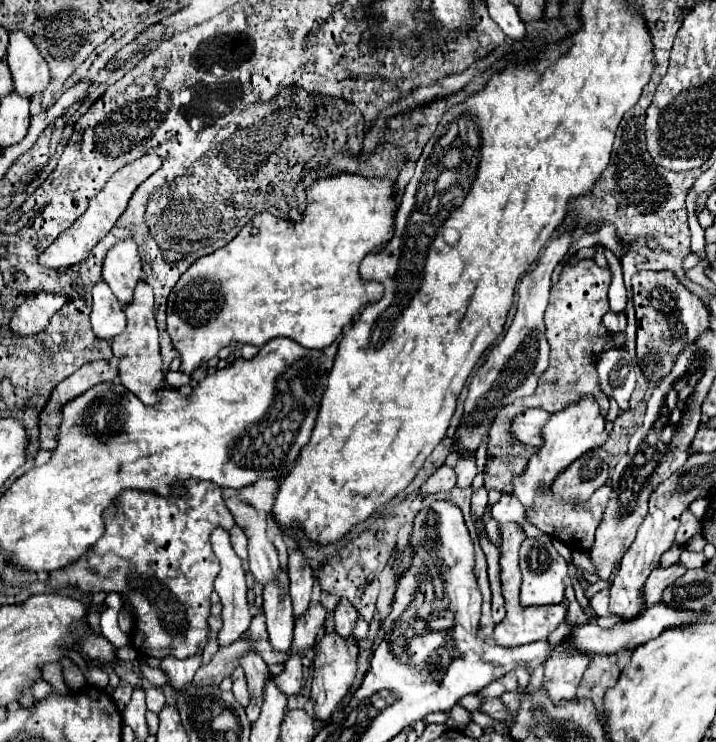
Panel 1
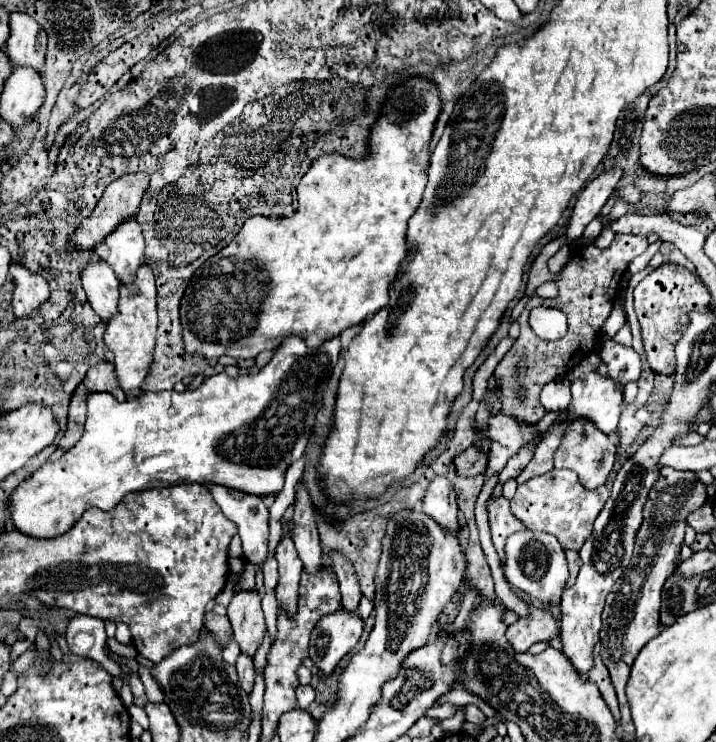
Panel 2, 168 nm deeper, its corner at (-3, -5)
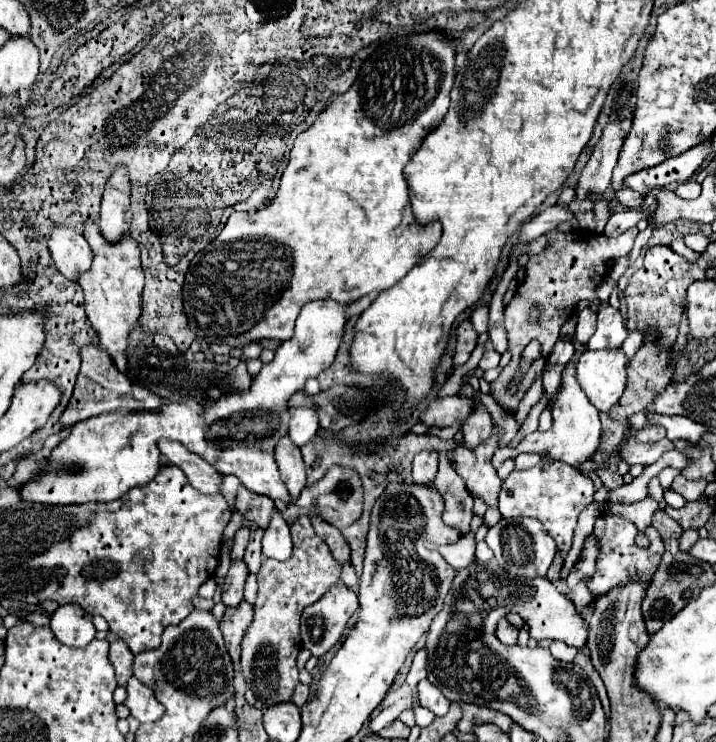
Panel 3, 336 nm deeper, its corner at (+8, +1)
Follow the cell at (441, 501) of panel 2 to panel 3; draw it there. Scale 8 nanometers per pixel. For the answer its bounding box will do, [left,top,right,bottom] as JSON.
[411,451,439,487]

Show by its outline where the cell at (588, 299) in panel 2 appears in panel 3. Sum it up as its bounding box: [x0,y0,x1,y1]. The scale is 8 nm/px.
[491,227,639,413]

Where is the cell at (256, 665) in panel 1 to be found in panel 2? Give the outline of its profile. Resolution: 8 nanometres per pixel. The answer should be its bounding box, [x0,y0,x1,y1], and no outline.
[228,591,266,655]

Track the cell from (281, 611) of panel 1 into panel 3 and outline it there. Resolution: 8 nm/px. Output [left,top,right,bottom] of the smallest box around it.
[263,513,291,561]

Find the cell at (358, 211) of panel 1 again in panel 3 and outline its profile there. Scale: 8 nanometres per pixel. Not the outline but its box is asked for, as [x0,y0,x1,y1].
[183,33,455,349]

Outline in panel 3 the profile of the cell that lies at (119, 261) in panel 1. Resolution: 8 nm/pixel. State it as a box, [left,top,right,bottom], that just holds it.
[99,169,131,243]

